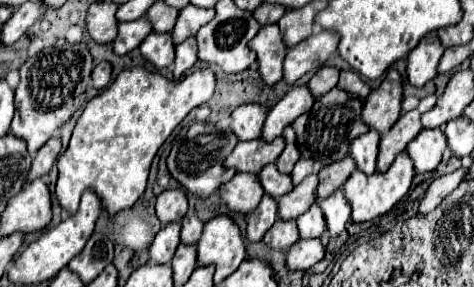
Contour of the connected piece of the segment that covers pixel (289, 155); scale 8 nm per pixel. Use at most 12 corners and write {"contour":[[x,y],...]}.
{"contour":[[283,131],[285,149],[275,165],[281,173],[291,173],[299,161],[295,147],[295,131]]}

